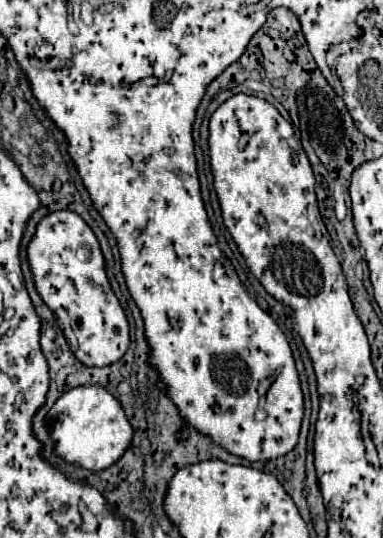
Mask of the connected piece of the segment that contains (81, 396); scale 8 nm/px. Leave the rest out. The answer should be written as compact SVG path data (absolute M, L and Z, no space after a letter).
M77 386L67 390L51 408L49 416L53 418L51 436L57 442L55 452L67 462L75 462L91 472L105 470L113 466L133 440L133 426L121 406L121 402L103 386Z

